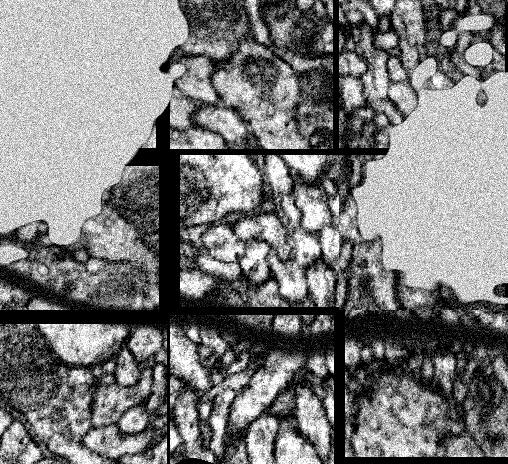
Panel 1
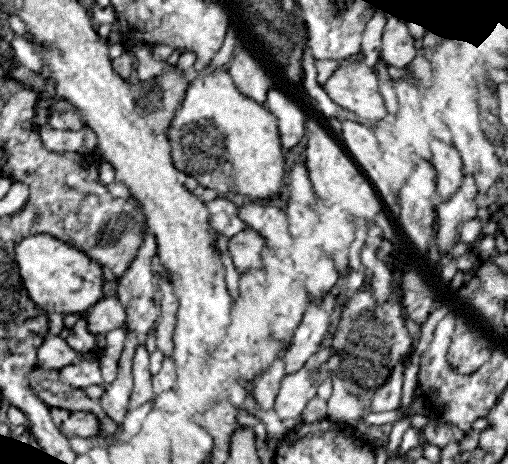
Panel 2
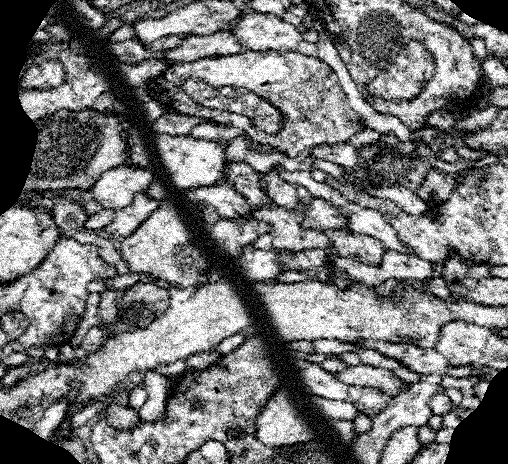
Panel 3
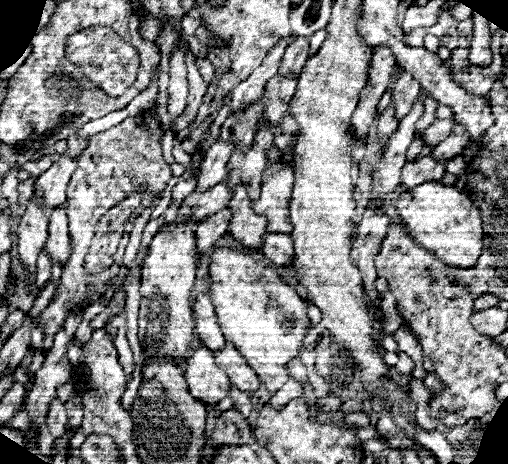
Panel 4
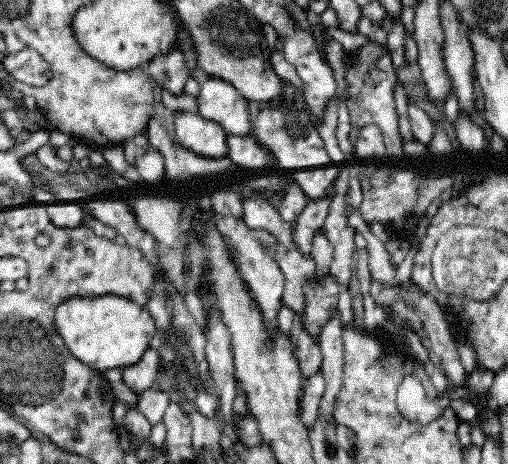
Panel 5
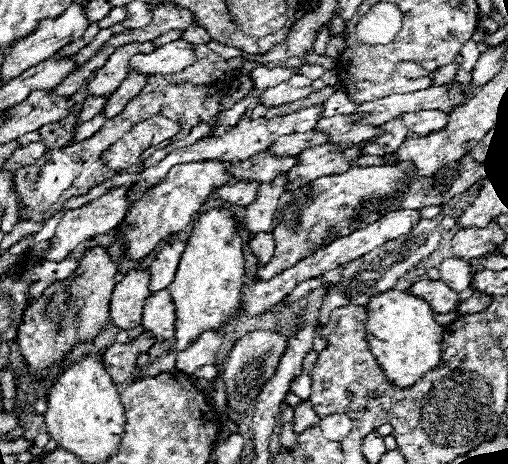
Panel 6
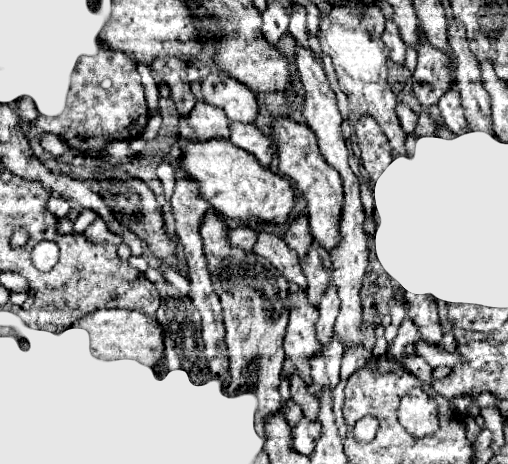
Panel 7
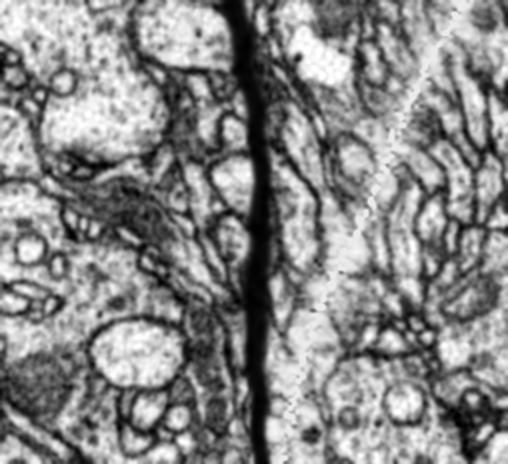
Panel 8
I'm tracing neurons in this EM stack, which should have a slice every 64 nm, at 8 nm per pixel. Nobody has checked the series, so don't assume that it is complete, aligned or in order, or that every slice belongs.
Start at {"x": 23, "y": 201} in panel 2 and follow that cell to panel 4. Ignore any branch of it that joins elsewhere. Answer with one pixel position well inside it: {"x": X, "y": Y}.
{"x": 483, "y": 302}

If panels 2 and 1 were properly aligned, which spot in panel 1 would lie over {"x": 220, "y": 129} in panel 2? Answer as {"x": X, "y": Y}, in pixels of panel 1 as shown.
{"x": 190, "y": 169}

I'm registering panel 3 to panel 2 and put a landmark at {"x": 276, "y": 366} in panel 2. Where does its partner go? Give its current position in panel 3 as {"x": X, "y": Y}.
{"x": 387, "y": 254}

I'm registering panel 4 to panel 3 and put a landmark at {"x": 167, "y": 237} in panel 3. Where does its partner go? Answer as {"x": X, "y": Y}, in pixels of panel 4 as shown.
{"x": 266, "y": 344}

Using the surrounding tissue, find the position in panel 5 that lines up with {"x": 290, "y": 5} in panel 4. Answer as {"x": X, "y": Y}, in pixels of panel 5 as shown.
{"x": 346, "y": 426}

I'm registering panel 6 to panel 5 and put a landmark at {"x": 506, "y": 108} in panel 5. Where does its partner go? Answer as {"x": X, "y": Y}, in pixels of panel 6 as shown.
{"x": 39, "y": 37}

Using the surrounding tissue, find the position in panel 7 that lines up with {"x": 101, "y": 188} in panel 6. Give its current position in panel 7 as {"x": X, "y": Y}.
{"x": 341, "y": 99}

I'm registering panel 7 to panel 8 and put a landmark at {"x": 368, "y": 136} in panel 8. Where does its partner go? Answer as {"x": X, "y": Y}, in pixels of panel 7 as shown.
{"x": 385, "y": 124}

